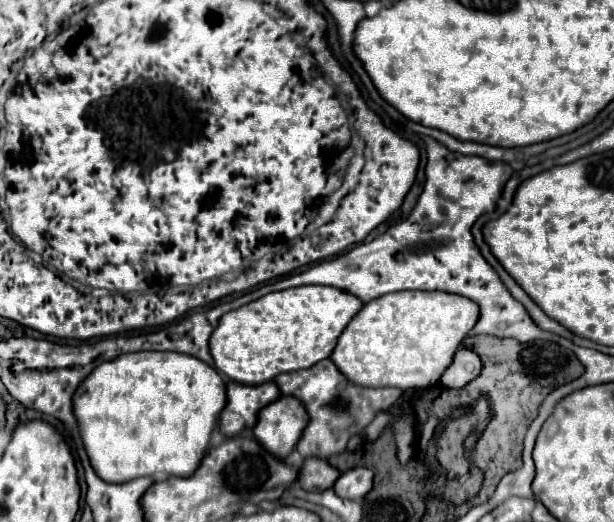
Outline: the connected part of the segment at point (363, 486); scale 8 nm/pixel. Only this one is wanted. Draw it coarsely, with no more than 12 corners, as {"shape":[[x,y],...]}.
{"shape":[[348,470],[334,492],[344,500],[362,500],[372,488],[372,470]]}

